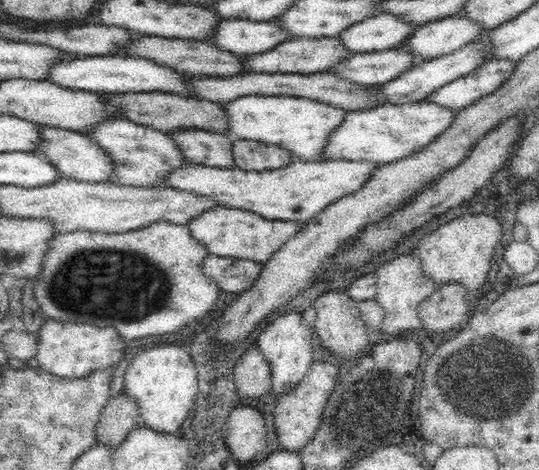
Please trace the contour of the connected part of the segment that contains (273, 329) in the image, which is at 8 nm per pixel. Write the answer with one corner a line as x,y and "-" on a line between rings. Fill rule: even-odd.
290,312
265,324
265,327
266,329
259,335
257,347
271,369
271,376
269,376
271,377
271,390
269,392
275,398
279,398
295,390
301,379
308,373
313,361
312,326
303,320
303,315
299,312

